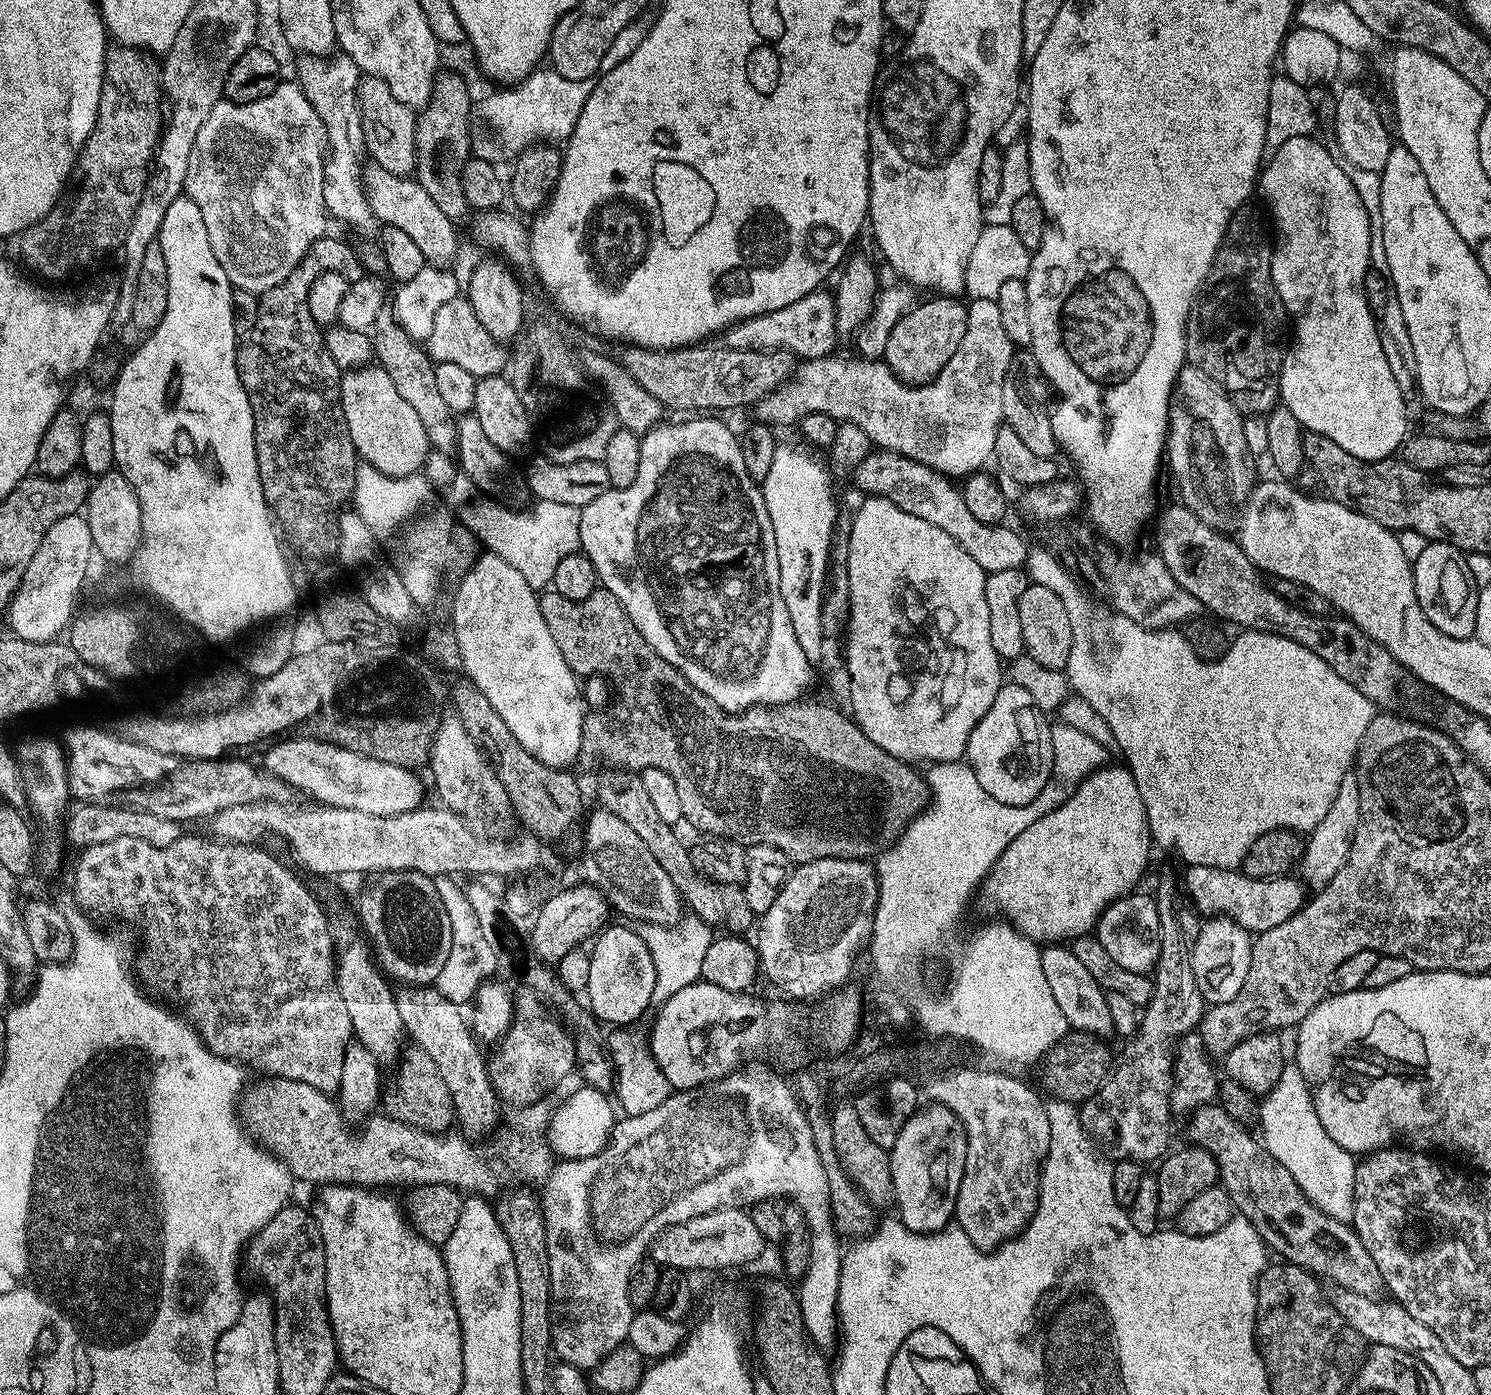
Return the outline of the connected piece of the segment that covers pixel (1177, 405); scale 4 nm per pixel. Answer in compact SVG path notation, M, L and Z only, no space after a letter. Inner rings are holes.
M1191 366L1181 368L1176 384L1172 387L1172 403L1168 405L1168 435L1166 437L1166 468L1176 479L1179 503L1189 508L1206 526L1220 530L1223 524L1233 523L1238 506L1243 505L1252 489L1258 483L1256 468L1252 465L1254 455L1247 448L1243 434L1245 417L1237 410L1236 404L1228 397L1224 387L1210 374Z

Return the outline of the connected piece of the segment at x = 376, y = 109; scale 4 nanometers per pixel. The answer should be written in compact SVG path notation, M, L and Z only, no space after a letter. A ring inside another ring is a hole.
M361 75L358 86L358 106L360 107L360 125L364 135L364 147L367 155L372 155L371 163L377 168L390 170L390 174L412 176L416 170L416 143L414 130L416 116L408 105L398 102L390 86L377 76Z

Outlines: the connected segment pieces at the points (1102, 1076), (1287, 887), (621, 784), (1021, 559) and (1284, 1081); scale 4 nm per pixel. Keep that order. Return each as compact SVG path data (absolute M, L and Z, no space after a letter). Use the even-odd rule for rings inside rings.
M1068 1030L1044 1056L1040 1080L1049 1097L1069 1102L1083 1102L1091 1098L1108 1081L1114 1067L1114 1055L1108 1049L1109 1041L1089 1032Z
M1189 864L1183 870L1183 891L1201 917L1211 918L1223 914L1235 924L1242 925L1249 934L1259 934L1279 926L1306 903L1305 885L1292 874L1274 876L1271 880L1251 880L1243 871L1230 868Z
M604 770L600 776L600 781L596 784L596 792L600 795L599 803L607 808L609 812L618 814L622 822L646 842L646 850L658 858L658 866L670 874L670 882L679 890L683 901L688 904L693 913L700 919L707 922L709 926L716 926L724 919L722 914L722 901L718 898L719 887L713 881L708 880L701 872L696 871L692 854L687 843L676 837L677 829L671 824L662 822L662 817L654 810L654 805L650 803L650 798L646 795L646 789L642 786L642 778L632 770Z
M872 450L867 457L854 469L856 484L871 496L885 496L890 502L894 502L902 510L938 526L938 530L946 530L978 566L982 566L985 574L998 570L1010 570L1011 568L1024 568L1030 547L1014 529L1009 526L997 526L986 524L978 519L966 506L964 493L956 488L951 479L943 476L941 472L934 471L917 460L911 460L897 452Z
M1285 1063L1282 1078L1278 1078L1268 1095L1260 1100L1258 1132L1265 1150L1274 1154L1274 1158L1278 1158L1278 1162L1282 1162L1282 1166L1294 1174L1294 1182L1302 1186L1302 1194L1306 1194L1306 1198L1310 1198L1318 1210L1330 1214L1330 1218L1351 1221L1357 1157L1342 1150L1342 1146L1338 1146L1338 1142L1326 1134L1326 1126L1322 1126L1318 1119L1318 1110L1314 1110L1312 1089L1304 1075L1296 1069L1295 1063Z

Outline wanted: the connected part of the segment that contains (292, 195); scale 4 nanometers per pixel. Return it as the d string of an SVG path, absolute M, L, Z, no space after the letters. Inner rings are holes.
M291 83L277 84L276 89L270 94L266 94L266 98L258 98L254 102L239 104L233 100L220 99L214 106L214 110L210 110L206 122L202 122L202 130L198 130L198 138L194 138L194 150L190 150L190 166L186 166L184 192L202 213L202 222L206 226L206 234L210 238L210 250L214 250L214 258L218 258L218 266L222 266L222 270L226 270L226 278L233 288L250 290L257 294L281 284L290 274L290 270L294 270L298 266L298 262L302 262L302 258L308 253L310 246L314 246L314 242L325 235L327 228L324 227L330 224L322 198L326 163L326 137L322 118L318 118L318 110L314 110L314 106L310 106L310 98L306 98L299 83Z

